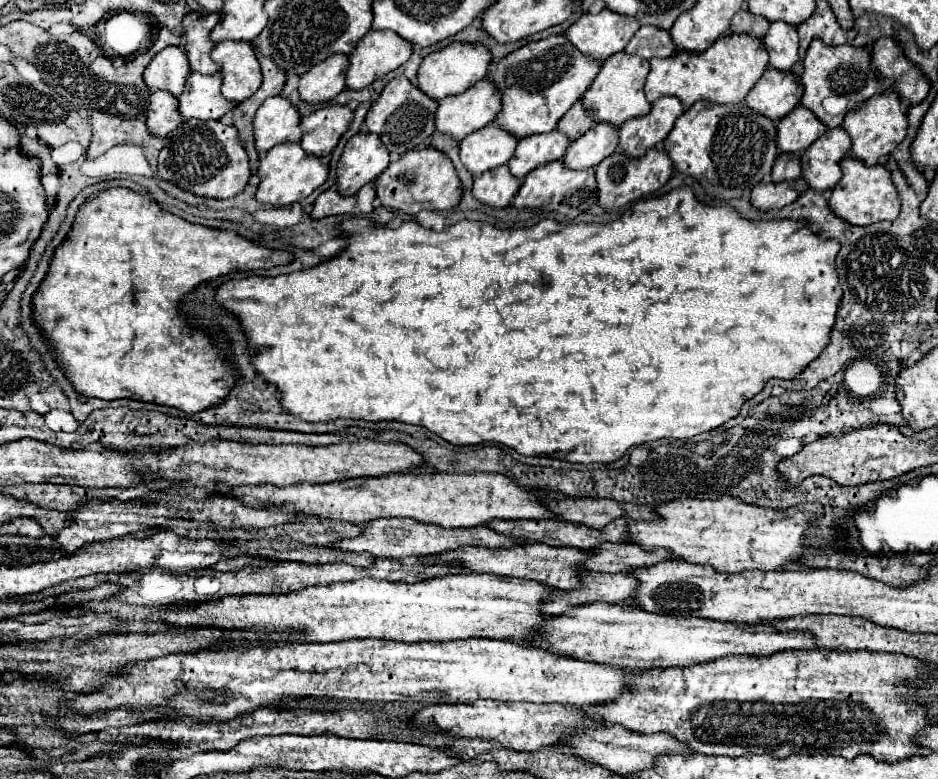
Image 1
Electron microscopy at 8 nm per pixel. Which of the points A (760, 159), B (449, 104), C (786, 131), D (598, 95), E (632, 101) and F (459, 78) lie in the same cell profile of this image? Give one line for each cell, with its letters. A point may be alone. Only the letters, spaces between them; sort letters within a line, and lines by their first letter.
A
B
C
D E
F

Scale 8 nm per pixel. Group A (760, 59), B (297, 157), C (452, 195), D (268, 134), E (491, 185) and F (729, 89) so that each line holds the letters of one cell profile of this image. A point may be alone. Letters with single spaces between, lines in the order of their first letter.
A F
B
C
D
E

